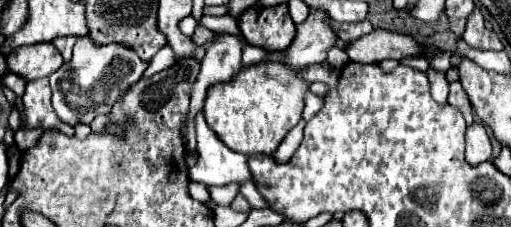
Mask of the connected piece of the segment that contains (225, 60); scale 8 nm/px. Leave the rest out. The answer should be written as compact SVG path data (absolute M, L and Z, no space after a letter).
M218 33L218 39L206 45L206 57L200 63L200 73L190 87L190 111L186 117L186 127L182 129L182 141L188 151L196 149L194 135L194 115L202 111L206 89L216 83L226 83L238 75L242 65L242 41L234 35Z

